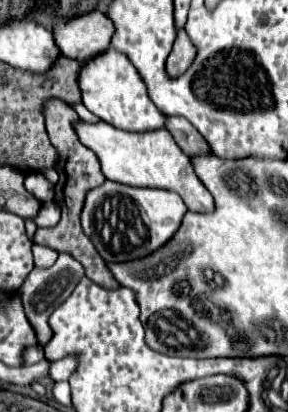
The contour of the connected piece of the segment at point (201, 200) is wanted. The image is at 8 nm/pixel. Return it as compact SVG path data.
M77 121L75 133L79 141L97 155L101 163L101 173L107 179L135 187L159 187L177 191L191 211L213 209L213 201L211 195L207 193L207 187L195 177L195 171L191 169L191 159L179 149L179 145L175 145L173 137L165 129L133 133L117 129L105 121L97 123Z

